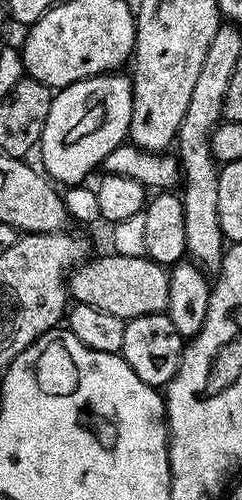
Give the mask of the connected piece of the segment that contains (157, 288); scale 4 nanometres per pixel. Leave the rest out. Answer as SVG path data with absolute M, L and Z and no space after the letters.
M115 252L109 255L83 261L71 271L68 292L73 301L115 314L125 321L144 314L163 313L168 300L169 271L145 255L132 257Z

